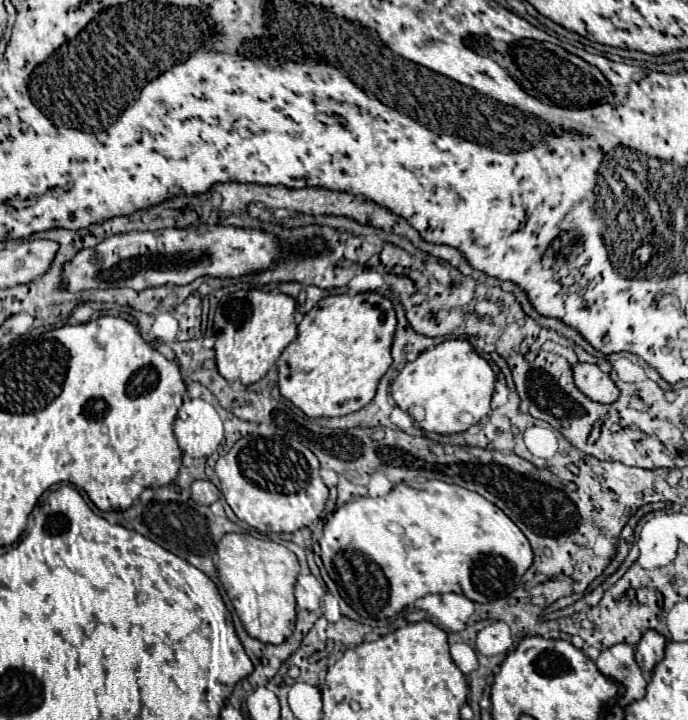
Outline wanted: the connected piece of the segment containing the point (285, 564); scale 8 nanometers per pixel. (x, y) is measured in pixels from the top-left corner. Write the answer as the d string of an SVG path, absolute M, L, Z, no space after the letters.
M225 534L217 544L217 570L249 636L267 644L281 644L293 634L297 606L293 588L299 574L299 562L289 548L251 534Z

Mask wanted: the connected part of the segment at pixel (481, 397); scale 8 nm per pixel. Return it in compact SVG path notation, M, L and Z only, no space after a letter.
M455 338L441 342L433 350L425 350L415 362L407 362L391 384L391 396L423 432L449 436L465 432L489 416L495 380L489 362L473 350L471 342L467 338Z

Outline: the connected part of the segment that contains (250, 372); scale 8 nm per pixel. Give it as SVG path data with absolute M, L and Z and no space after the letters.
M239 290L221 298L215 312L215 356L225 380L239 380L243 386L259 382L277 362L281 352L297 338L295 300L285 294L263 290Z

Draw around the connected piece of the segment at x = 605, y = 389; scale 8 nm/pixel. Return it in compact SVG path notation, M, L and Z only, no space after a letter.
M577 362L577 364L571 364L571 370L573 370L575 386L591 400L607 404L607 402L615 402L615 398L619 398L619 388L609 378L609 374L601 372L601 368L597 364Z

